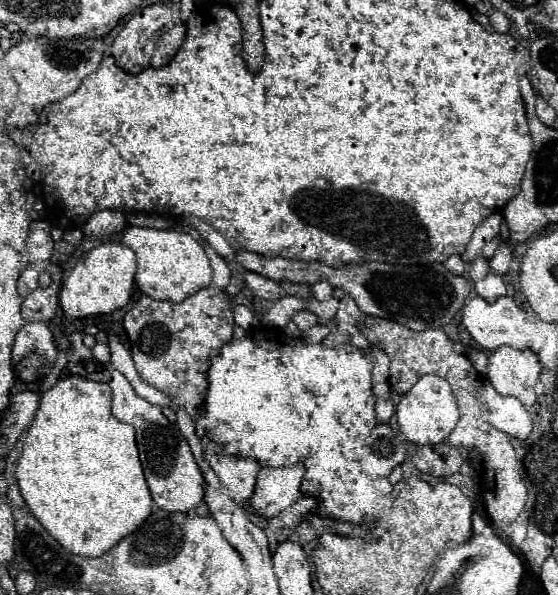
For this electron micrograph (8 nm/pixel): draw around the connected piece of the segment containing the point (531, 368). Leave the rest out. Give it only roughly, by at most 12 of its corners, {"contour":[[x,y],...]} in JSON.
{"contour":[[500,347],[488,377],[500,395],[536,403],[536,353]]}

